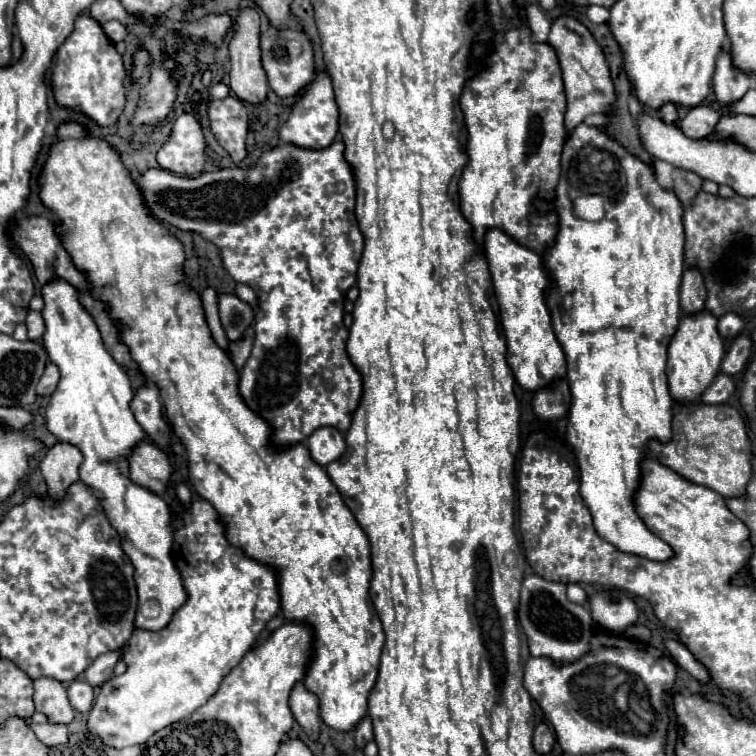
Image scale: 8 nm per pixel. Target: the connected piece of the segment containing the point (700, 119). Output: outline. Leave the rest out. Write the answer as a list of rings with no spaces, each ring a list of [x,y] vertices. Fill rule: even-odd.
[[[700,104],[696,108],[690,108],[690,112],[680,120],[680,128],[688,138],[706,138],[714,132],[720,112],[708,104]]]

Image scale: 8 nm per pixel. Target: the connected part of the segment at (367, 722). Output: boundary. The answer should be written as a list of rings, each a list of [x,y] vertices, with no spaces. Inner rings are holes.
[[[366,716],[366,718],[358,724],[354,740],[356,740],[356,746],[358,746],[360,750],[364,750],[364,746],[372,740],[372,720],[370,720],[370,716]]]

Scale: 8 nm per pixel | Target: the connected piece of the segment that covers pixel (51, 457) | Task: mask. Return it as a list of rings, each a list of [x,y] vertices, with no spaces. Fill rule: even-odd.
[[[58,442],[56,446],[52,446],[46,452],[46,456],[40,464],[40,470],[42,470],[46,486],[48,486],[48,496],[54,502],[64,500],[66,488],[70,488],[70,484],[78,482],[80,464],[82,464],[82,454],[72,444]]]

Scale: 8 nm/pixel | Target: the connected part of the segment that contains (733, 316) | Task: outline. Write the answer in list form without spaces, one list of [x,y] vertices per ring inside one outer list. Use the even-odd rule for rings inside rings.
[[[728,312],[728,314],[718,318],[718,334],[724,340],[734,340],[744,330],[744,326],[746,326],[744,318],[736,312]]]

